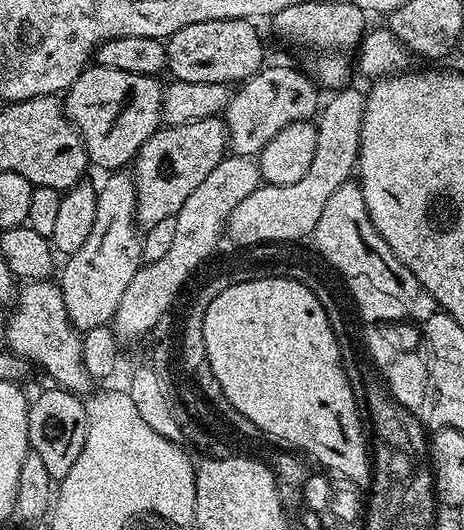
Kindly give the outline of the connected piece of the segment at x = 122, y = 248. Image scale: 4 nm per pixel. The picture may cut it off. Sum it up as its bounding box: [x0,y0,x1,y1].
[57,171,144,331]

